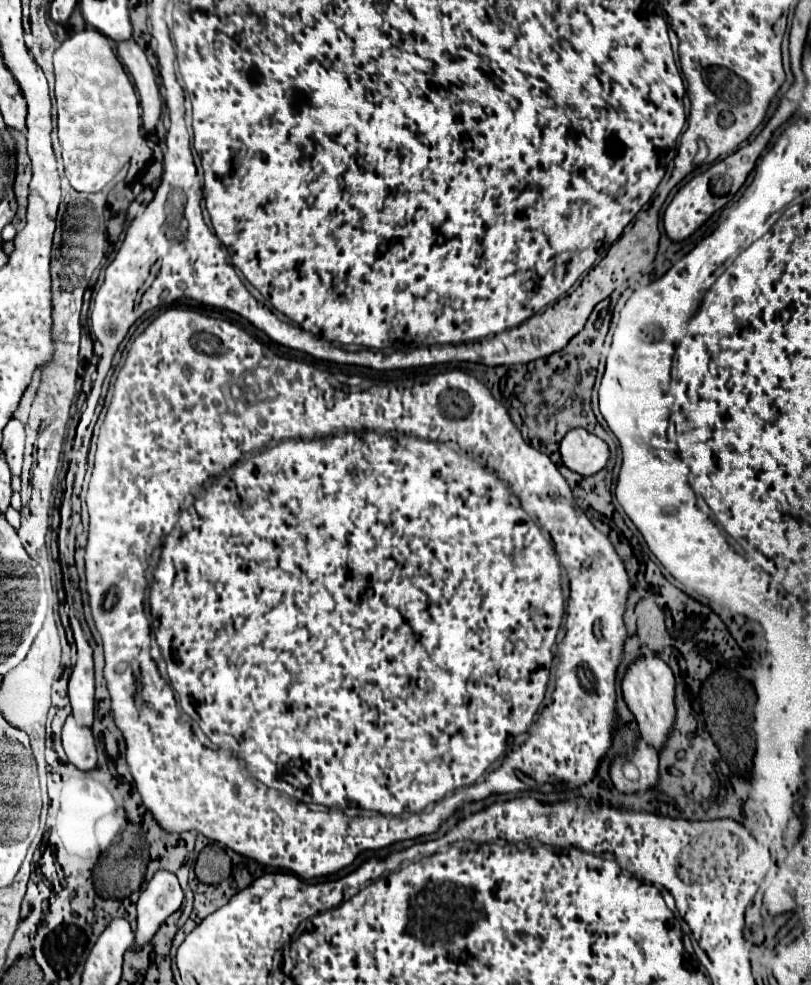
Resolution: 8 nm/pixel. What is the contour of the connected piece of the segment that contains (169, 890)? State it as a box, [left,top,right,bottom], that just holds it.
[133,870,183,950]

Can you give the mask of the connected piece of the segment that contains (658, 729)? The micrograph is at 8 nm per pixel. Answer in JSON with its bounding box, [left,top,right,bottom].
[621,656,675,752]

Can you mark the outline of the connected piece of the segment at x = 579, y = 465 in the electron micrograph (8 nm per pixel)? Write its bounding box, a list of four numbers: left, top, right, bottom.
[561,428,609,476]

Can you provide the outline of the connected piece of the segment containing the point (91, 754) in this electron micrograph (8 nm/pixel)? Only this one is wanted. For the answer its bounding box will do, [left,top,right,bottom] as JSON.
[63,716,97,772]

